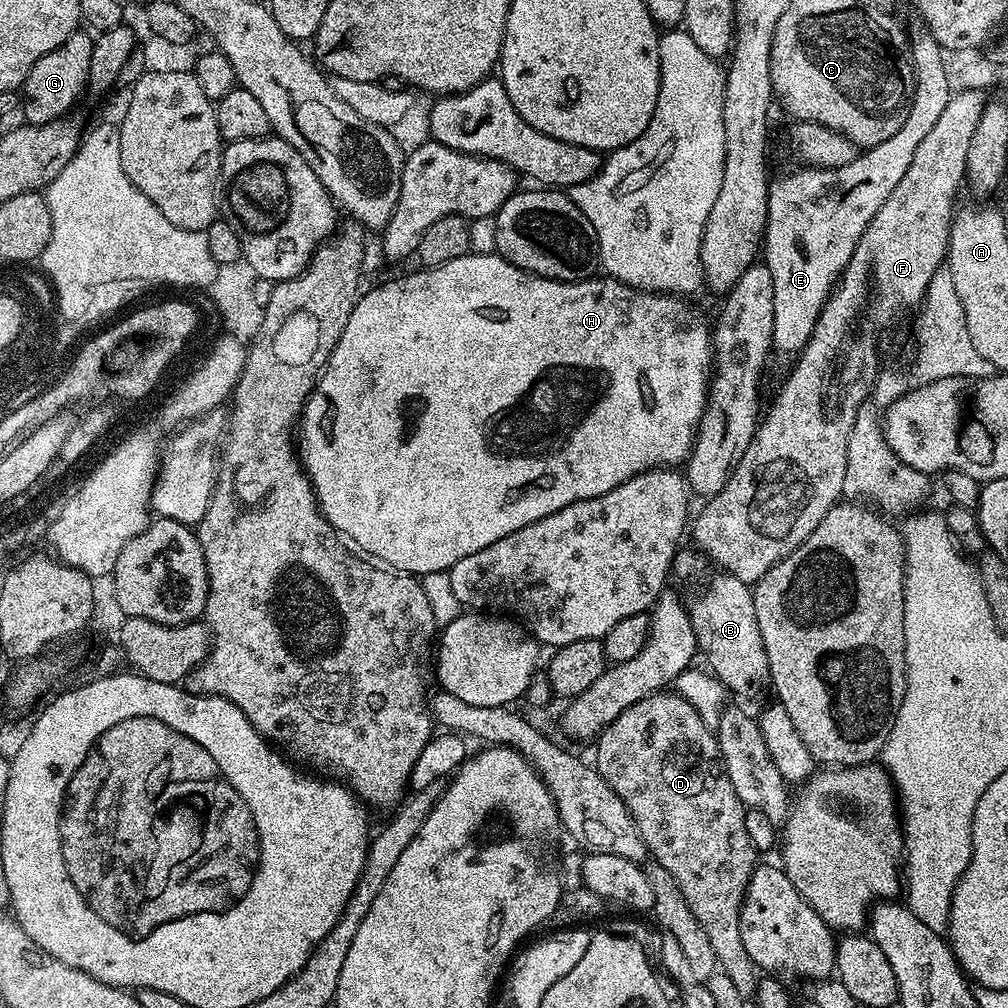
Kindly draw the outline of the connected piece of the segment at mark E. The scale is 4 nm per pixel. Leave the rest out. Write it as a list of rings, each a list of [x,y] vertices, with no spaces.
[[[914,18],[906,24],[906,35],[912,49],[912,69],[914,70],[914,102],[910,114],[906,114],[906,122],[898,130],[898,134],[886,138],[886,142],[878,142],[874,147],[861,151],[854,162],[837,168],[801,167],[801,172],[788,172],[771,181],[768,186],[768,225],[762,237],[762,263],[770,270],[770,278],[774,278],[774,334],[773,349],[780,352],[799,354],[808,345],[814,326],[822,314],[824,304],[832,289],[836,287],[844,267],[850,262],[858,242],[864,237],[866,226],[882,210],[882,202],[890,198],[890,190],[902,182],[906,170],[910,170],[910,162],[914,162],[914,153],[922,143],[922,138],[930,134],[931,128],[938,122],[942,110],[946,110],[946,102],[954,93],[946,82],[944,63],[940,43],[928,29],[924,19]]]

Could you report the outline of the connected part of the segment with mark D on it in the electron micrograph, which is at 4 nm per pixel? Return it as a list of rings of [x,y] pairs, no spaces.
[[[665,690],[639,700],[618,714],[618,718],[600,733],[595,744],[596,771],[632,815],[641,841],[648,848],[648,856],[670,870],[670,878],[678,882],[686,906],[690,906],[694,918],[698,918],[698,926],[706,930],[706,938],[710,938],[719,971],[734,982],[738,994],[755,997],[758,969],[746,954],[746,946],[742,946],[740,911],[752,870],[758,864],[758,853],[750,842],[750,834],[746,834],[744,804],[738,794],[734,794],[734,786],[730,786],[730,778],[724,772],[715,731],[700,717],[698,710],[686,702],[686,698],[675,691]]]

